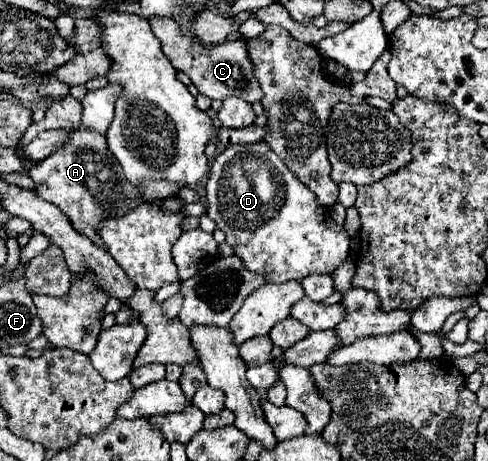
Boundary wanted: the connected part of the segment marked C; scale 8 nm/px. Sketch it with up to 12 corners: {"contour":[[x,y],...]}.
{"contour":[[151,16],[165,56],[213,100],[263,90],[243,40],[203,46]]}

